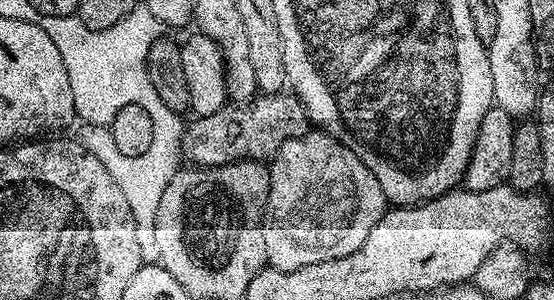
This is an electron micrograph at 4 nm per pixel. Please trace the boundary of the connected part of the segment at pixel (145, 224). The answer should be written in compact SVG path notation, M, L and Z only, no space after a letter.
M155 124L153 143L145 150L145 154L130 156L117 150L117 142L113 142L110 127L91 126L86 131L87 133L81 136L83 147L94 154L97 162L105 166L105 170L109 170L121 194L125 194L125 202L129 203L129 210L137 222L137 242L140 243L144 264L158 264L161 256L156 238L158 203L161 202L161 194L165 194L165 186L169 186L169 182L181 167L183 136L175 136L175 144L167 144L167 132L163 132L163 124Z

